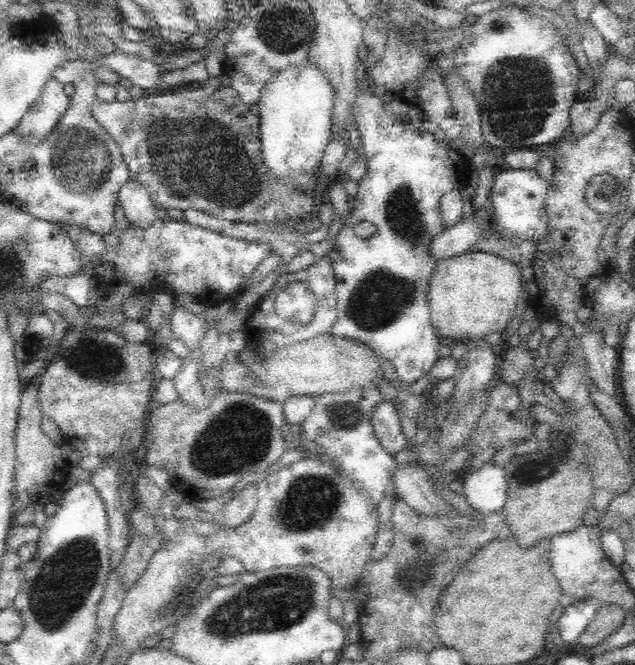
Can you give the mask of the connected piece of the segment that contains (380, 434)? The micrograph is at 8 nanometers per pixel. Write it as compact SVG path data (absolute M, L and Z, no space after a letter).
M395 401L380 402L372 412L370 420L374 433L388 454L395 455L407 445L401 429L400 411Z

